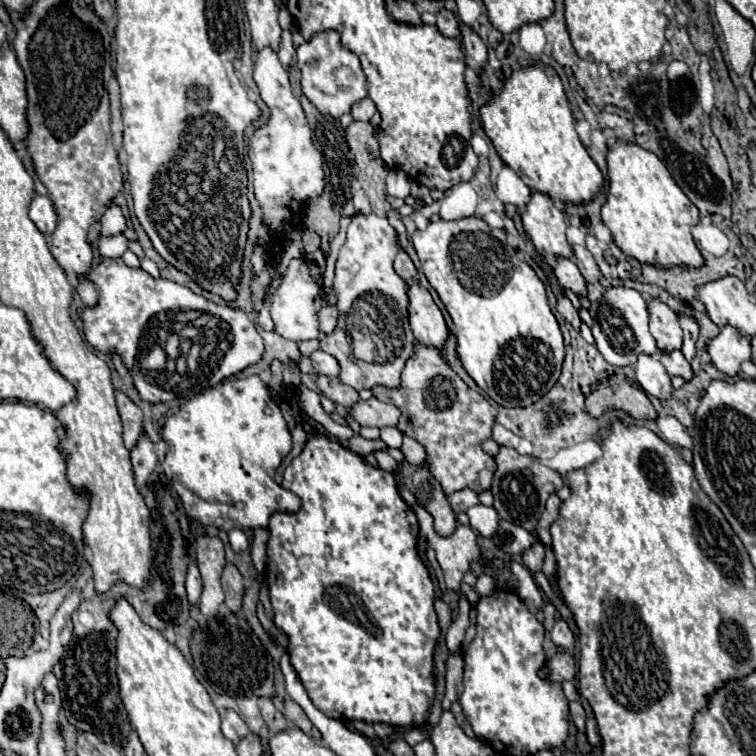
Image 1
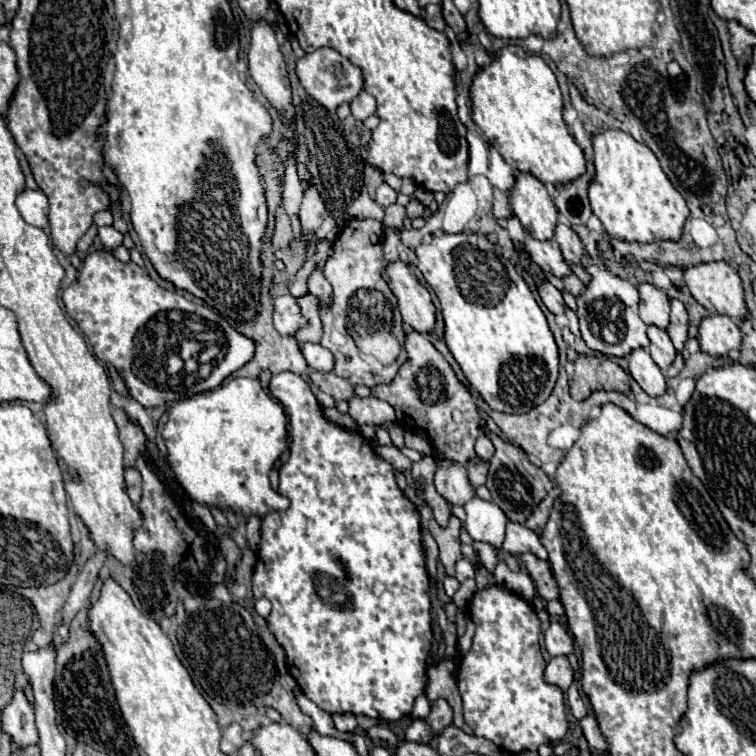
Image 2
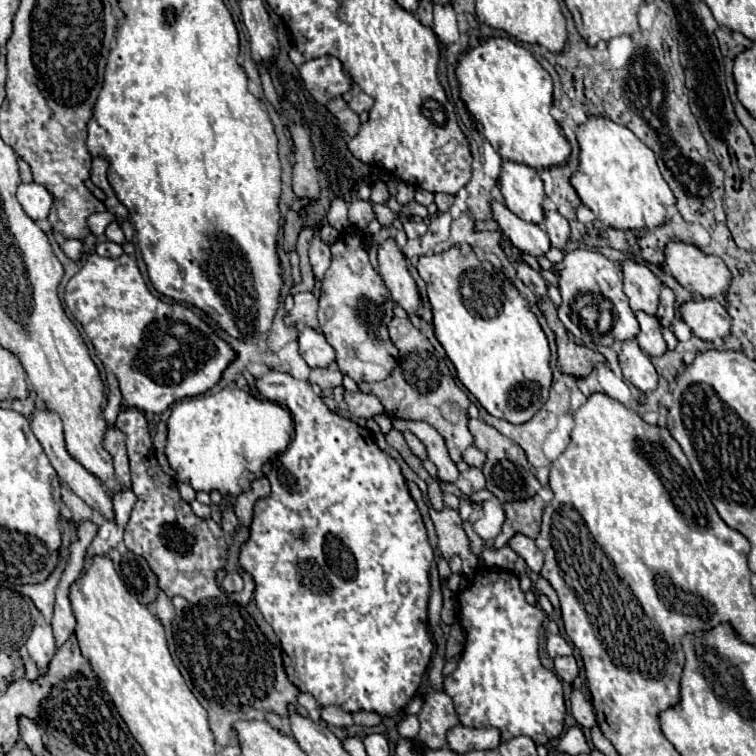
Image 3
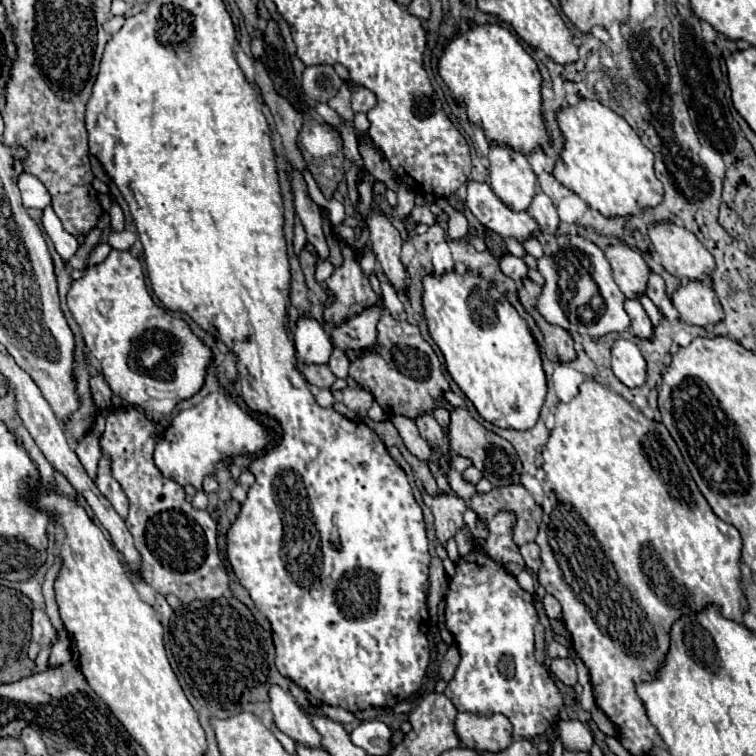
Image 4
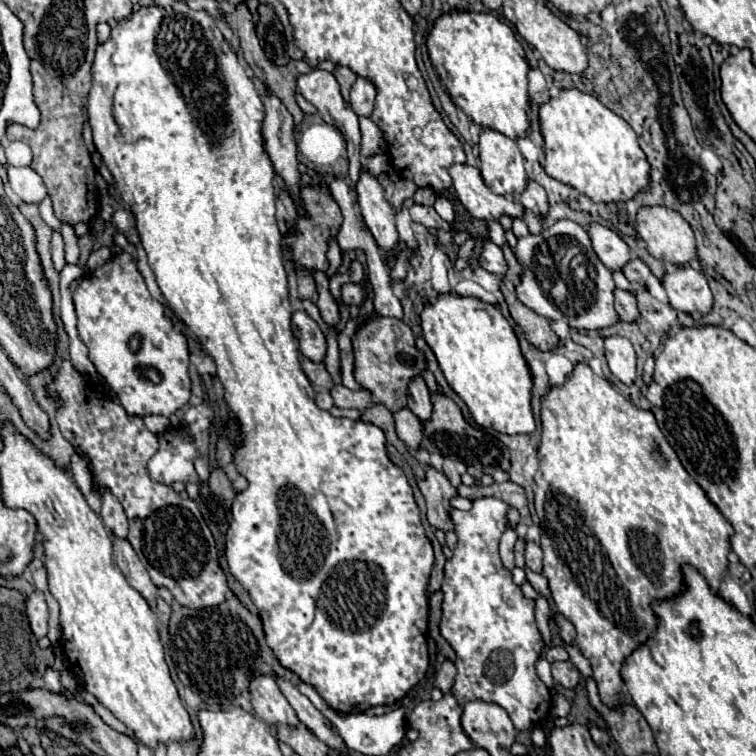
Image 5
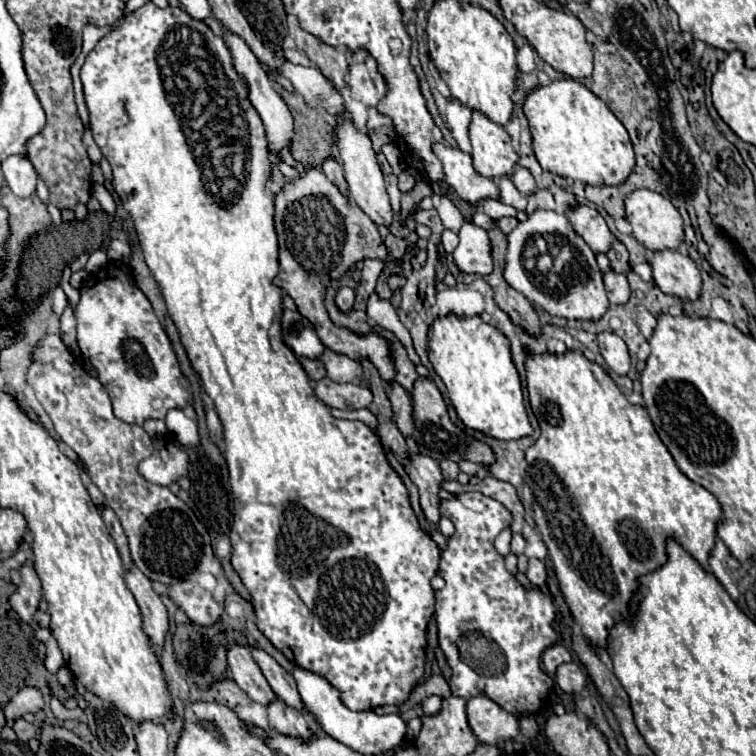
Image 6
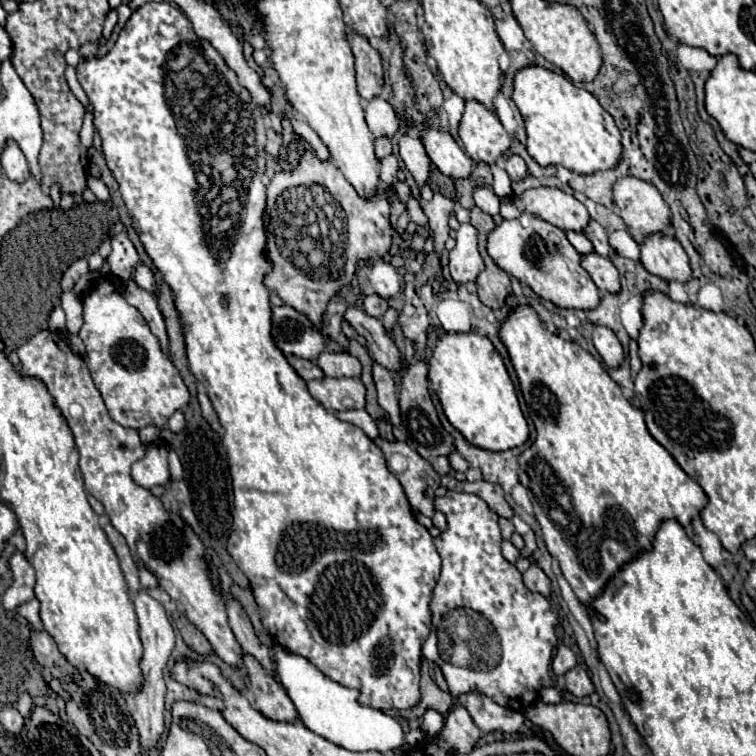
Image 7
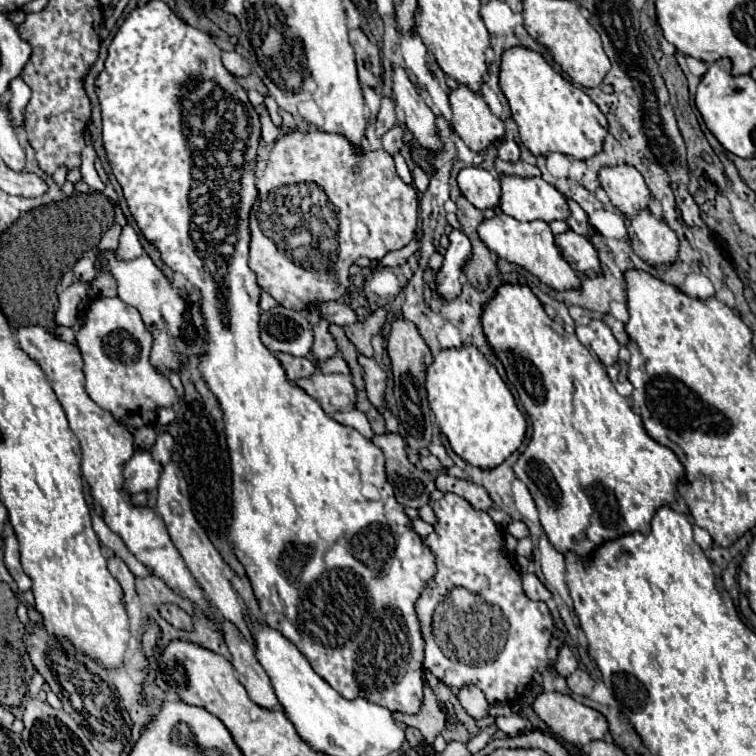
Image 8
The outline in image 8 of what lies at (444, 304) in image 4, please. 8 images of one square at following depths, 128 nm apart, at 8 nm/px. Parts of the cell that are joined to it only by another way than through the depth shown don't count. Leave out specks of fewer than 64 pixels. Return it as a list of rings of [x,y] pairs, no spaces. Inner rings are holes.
[[[462,346],[458,350],[440,352],[434,358],[434,362],[428,366],[426,392],[428,392],[428,402],[434,412],[436,424],[440,426],[440,432],[448,438],[450,448],[474,468],[492,470],[492,468],[500,466],[522,444],[522,440],[526,436],[526,418],[518,410],[516,400],[510,394],[508,386],[502,382],[496,368],[490,366],[484,360],[484,356],[472,346]]]

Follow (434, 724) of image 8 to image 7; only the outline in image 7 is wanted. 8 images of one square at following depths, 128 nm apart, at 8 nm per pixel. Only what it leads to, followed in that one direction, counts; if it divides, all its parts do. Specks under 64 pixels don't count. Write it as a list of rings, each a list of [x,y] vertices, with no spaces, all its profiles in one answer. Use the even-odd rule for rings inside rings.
[[[422,658],[421,661],[421,680],[420,692],[421,700],[416,708],[410,710],[390,710],[390,716],[396,718],[406,718],[406,720],[414,720],[414,718],[422,718],[426,710],[436,710],[440,714],[446,714],[452,706],[452,696],[448,692],[442,692],[436,682],[430,678],[430,663]]]

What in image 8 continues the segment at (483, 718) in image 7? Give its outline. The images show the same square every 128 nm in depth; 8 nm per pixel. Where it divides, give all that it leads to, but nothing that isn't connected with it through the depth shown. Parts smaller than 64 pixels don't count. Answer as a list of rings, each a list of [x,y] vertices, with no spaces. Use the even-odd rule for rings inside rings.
[[[464,686],[458,690],[458,700],[462,704],[462,708],[472,716],[472,718],[482,718],[488,712],[488,702],[484,698],[484,694],[480,692],[480,688],[476,686]],[[518,714],[500,716],[500,718],[496,718],[496,726],[502,732],[506,732],[508,736],[516,736],[516,734],[520,734],[526,728],[526,720],[522,716],[518,716]]]

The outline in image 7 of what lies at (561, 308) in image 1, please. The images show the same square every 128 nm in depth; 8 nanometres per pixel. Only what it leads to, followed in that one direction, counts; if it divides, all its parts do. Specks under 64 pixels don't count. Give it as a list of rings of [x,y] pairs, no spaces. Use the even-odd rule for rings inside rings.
[[[460,224],[456,230],[456,248],[450,252],[450,276],[456,284],[476,280],[484,268],[482,256],[478,252],[476,228],[472,224]]]

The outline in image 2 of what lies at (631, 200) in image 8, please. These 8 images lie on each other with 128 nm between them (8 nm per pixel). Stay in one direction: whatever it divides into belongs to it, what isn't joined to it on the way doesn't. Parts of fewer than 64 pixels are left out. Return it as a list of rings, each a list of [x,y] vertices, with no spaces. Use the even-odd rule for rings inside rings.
[[[726,260],[682,266],[690,294],[712,314],[726,314],[734,320],[744,320],[746,304],[740,276]]]

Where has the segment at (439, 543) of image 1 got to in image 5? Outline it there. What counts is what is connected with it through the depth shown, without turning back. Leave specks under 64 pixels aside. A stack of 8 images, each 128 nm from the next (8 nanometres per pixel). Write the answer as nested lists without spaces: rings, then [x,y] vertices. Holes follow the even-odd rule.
[[[426,466],[424,472],[426,472],[426,478],[418,482],[418,488],[420,488],[422,496],[426,498],[428,522],[434,528],[440,528],[440,530],[448,532],[448,530],[454,528],[448,512],[450,512],[450,498],[456,496],[456,488],[434,466]]]

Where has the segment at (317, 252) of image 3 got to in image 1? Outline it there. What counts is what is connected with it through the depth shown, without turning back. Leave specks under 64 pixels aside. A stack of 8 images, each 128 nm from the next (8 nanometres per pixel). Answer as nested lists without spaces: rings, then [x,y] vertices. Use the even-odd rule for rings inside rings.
[[[322,292],[322,298],[326,300],[326,304],[318,310],[318,322],[320,322],[320,330],[328,334],[328,332],[332,332],[334,326],[336,326],[338,310],[336,310],[336,306],[332,306],[332,304],[328,302],[328,294],[326,294],[326,292]]]

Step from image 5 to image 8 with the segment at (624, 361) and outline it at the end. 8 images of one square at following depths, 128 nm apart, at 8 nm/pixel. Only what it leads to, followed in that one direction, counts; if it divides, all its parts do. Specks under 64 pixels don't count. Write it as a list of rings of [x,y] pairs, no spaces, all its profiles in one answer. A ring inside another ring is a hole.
[[[592,320],[588,326],[596,332],[596,338],[594,338],[592,344],[590,344],[592,352],[600,358],[600,362],[602,362],[604,366],[612,366],[612,364],[618,360],[620,344],[616,342],[616,338],[614,338],[612,332],[610,332],[610,328],[608,328],[602,320]]]

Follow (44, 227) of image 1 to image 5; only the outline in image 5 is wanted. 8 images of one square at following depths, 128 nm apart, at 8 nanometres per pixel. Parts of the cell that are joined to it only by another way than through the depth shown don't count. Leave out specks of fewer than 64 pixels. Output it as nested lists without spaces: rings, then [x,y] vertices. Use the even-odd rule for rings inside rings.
[[[8,166],[8,180],[12,190],[24,200],[40,204],[46,196],[46,186],[42,178],[30,166]]]

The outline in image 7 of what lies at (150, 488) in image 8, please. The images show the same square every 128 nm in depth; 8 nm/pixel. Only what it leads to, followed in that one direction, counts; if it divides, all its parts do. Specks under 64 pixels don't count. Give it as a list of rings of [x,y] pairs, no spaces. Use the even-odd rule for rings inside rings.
[[[152,444],[146,450],[146,456],[132,464],[132,480],[142,488],[154,488],[164,486],[170,480],[168,462],[166,462],[166,446],[164,444]]]

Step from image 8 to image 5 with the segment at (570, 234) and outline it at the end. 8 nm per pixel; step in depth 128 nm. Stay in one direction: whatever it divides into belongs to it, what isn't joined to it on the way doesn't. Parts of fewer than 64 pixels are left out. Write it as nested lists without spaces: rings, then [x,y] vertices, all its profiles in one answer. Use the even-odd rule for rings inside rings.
[[[614,288],[614,306],[616,306],[616,312],[618,312],[620,320],[626,320],[626,322],[636,320],[638,308],[636,308],[636,298],[634,298],[632,292]]]

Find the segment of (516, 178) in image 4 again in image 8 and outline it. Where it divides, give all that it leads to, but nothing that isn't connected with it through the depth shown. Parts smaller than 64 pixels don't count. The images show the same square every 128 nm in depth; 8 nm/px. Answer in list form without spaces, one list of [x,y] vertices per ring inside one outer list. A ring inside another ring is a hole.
[[[458,84],[450,90],[452,128],[472,152],[484,152],[492,142],[504,138],[504,124],[494,116],[482,94]]]

